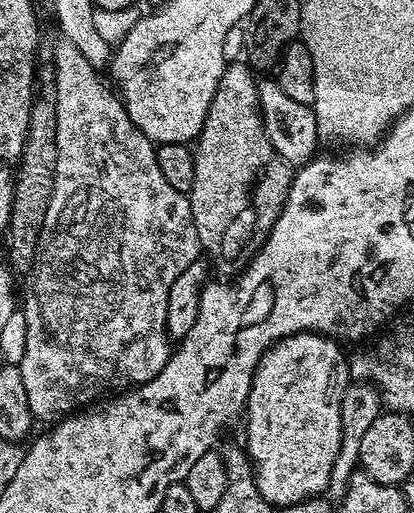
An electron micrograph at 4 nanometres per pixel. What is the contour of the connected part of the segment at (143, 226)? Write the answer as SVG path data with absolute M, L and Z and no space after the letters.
M60 37L54 44L53 65L56 66L57 73L57 169L56 176L53 177L53 195L50 197L49 209L46 210L45 224L42 226L32 272L23 280L24 287L22 283L24 352L18 359L32 418L39 422L41 419L44 425L51 424L61 417L71 416L95 404L109 393L120 393L125 389L139 387L140 384L158 377L158 373L162 373L162 369L168 364L170 354L170 336L166 329L166 297L170 293L170 285L174 285L174 281L178 281L182 272L202 255L198 229L194 229L188 196L185 192L174 189L174 185L170 185L170 181L162 177L162 169L158 169L156 147L152 140L147 139L137 129L134 121L130 121L119 94L100 80L101 72L92 67L90 61L86 61L86 57L82 57L82 53L78 53L74 45L70 45L70 41Z

